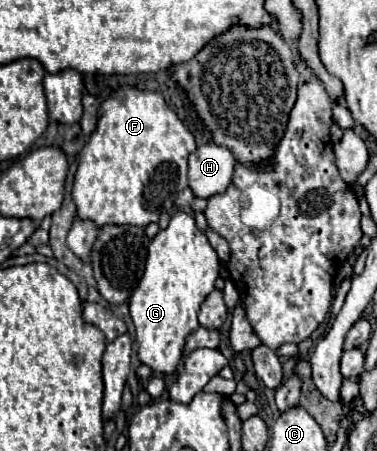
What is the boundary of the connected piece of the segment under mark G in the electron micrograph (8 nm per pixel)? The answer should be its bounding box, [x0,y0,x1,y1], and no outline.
[130,211,220,371]

